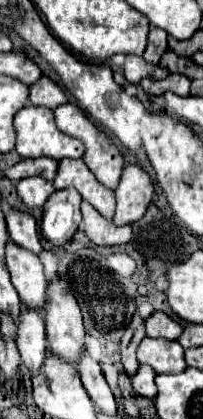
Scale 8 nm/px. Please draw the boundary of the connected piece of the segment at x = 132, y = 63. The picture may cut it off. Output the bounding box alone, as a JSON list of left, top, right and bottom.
[123,55,157,83]

